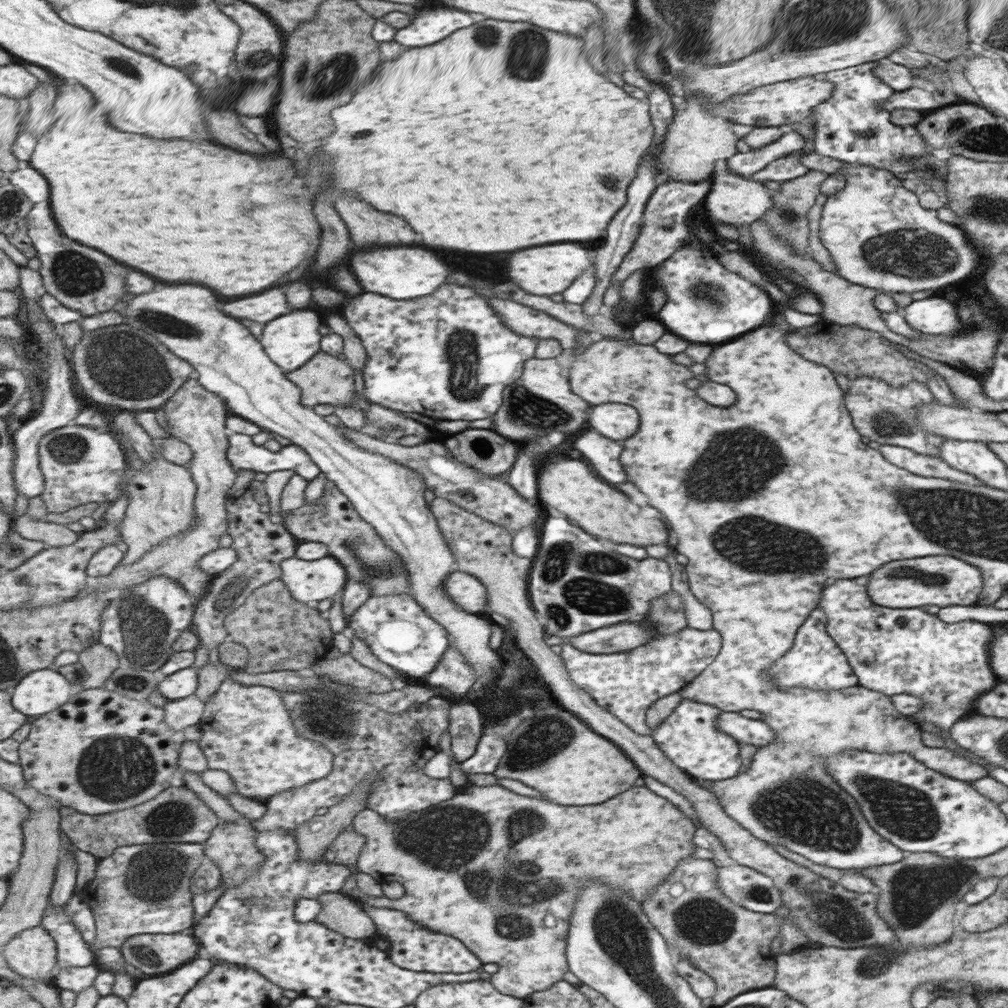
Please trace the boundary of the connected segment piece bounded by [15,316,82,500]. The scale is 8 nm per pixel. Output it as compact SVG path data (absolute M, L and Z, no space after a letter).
M47 316L42 317L37 322L32 322L32 331L38 335L41 350L46 350L49 354L49 363L51 364L51 377L45 388L46 402L43 402L43 410L37 416L32 418L20 432L16 432L15 441L18 445L17 462L17 489L25 494L29 500L44 494L47 490L47 478L41 467L41 442L48 434L74 424L77 416L82 414L82 404L78 396L74 394L74 369L66 358L66 346L62 336L56 331L56 324Z

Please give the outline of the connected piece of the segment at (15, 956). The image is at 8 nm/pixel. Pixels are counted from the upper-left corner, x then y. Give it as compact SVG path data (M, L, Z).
M42 924L20 932L7 946L11 967L29 979L54 982L59 966L57 938Z

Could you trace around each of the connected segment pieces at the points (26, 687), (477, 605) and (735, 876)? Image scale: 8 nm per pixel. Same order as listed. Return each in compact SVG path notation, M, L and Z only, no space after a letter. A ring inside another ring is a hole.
M37 670L13 689L13 703L20 712L35 719L60 709L76 691L77 686L60 670Z
M458 570L443 582L445 594L466 611L484 612L488 607L488 594L484 583L474 575Z
M744 865L717 866L718 887L738 906L762 914L773 914L784 904L773 880Z

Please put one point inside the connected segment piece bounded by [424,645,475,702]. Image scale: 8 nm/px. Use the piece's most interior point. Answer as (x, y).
(454, 677)

